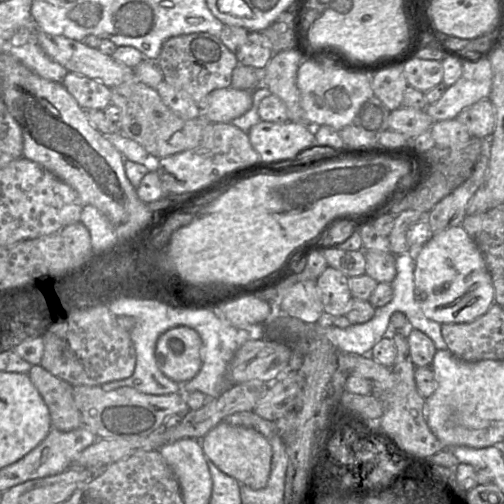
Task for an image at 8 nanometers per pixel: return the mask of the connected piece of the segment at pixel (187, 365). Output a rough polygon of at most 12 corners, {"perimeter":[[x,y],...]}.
{"perimeter":[[181,326],[155,347],[158,368],[184,384],[201,369],[200,336]]}

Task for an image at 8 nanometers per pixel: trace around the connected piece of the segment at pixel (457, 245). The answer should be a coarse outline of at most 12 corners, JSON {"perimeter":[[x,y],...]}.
{"perimeter":[[461,225],[416,252],[414,294],[440,324],[494,304],[485,260]]}

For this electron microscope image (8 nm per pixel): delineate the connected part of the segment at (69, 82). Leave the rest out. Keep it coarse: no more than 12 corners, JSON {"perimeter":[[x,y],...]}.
{"perimeter":[[68,72],[62,84],[84,110],[103,111],[111,88]]}

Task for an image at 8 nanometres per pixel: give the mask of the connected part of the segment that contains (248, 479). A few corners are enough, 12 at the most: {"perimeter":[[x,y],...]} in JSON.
{"perimeter":[[219,423],[201,440],[207,460],[263,489],[272,446],[253,428]]}

